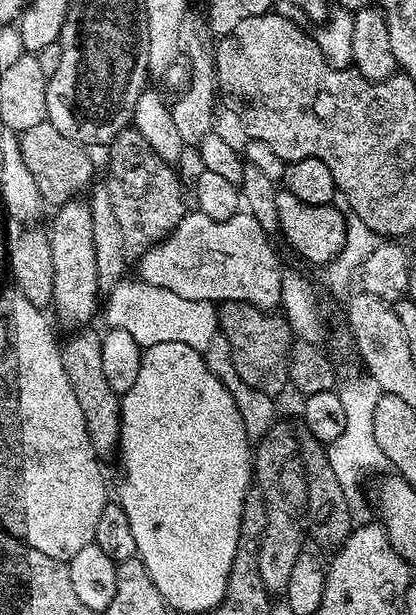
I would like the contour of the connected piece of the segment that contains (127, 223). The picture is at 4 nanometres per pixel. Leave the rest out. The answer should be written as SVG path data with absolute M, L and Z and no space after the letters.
M134 127L118 131L114 139L106 146L108 152L108 178L106 184L110 195L110 204L114 207L114 216L118 218L118 227L122 231L122 243L128 249L129 254L139 255L152 245L158 244L171 233L185 215L184 189L180 186L180 179L176 175L173 162L162 159L146 138Z

